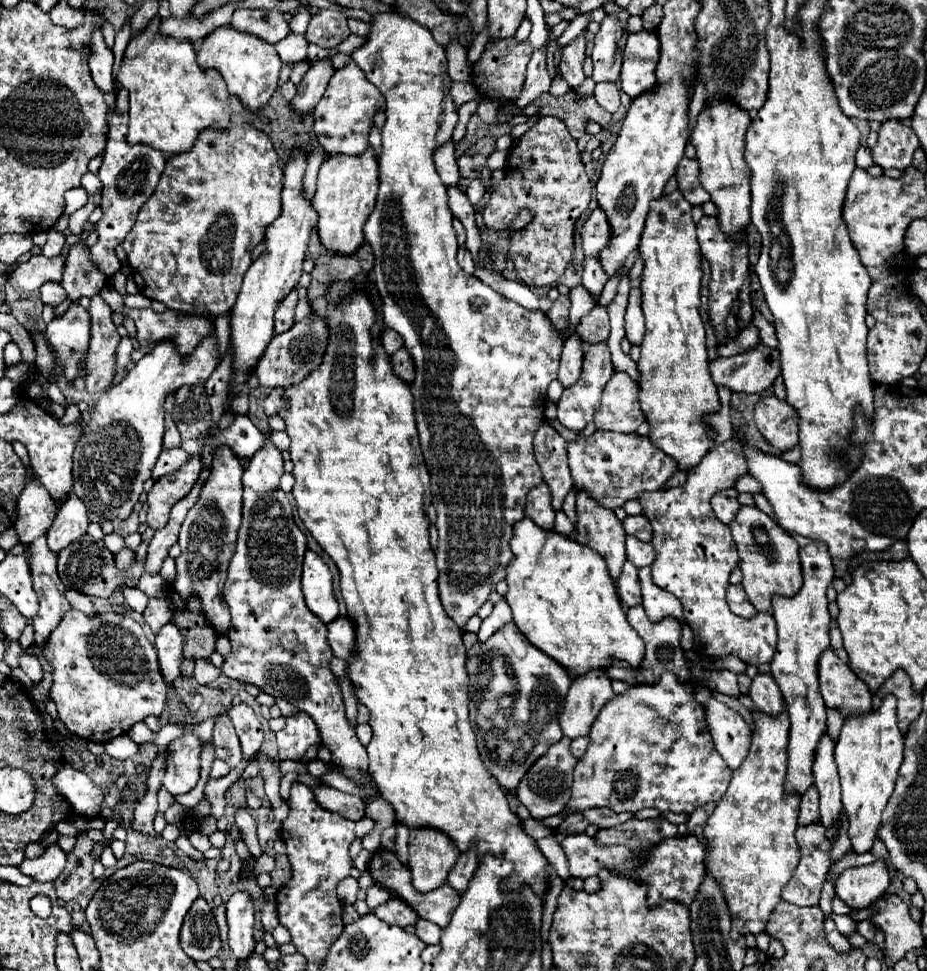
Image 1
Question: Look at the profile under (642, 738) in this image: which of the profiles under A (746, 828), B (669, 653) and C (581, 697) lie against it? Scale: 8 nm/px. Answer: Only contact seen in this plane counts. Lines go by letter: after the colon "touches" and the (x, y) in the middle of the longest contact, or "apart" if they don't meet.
A: touches (727, 787)
B: touches (660, 677)
C: touches (599, 713)

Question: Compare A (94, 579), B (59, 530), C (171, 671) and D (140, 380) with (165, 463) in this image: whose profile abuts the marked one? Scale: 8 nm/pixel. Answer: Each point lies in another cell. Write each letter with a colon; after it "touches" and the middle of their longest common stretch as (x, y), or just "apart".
A: apart
B: apart
C: apart
D: touches (155, 462)

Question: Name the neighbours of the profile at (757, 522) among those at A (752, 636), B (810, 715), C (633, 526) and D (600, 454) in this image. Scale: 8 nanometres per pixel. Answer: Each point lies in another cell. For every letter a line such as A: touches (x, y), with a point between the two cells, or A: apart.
A: touches (734, 544)
B: touches (802, 576)
C: apart
D: apart

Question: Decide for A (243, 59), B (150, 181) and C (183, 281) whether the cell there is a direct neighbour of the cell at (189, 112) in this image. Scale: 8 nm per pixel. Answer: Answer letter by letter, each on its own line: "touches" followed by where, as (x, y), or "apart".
A: touches (215, 71)
B: touches (128, 127)
C: touches (197, 138)

